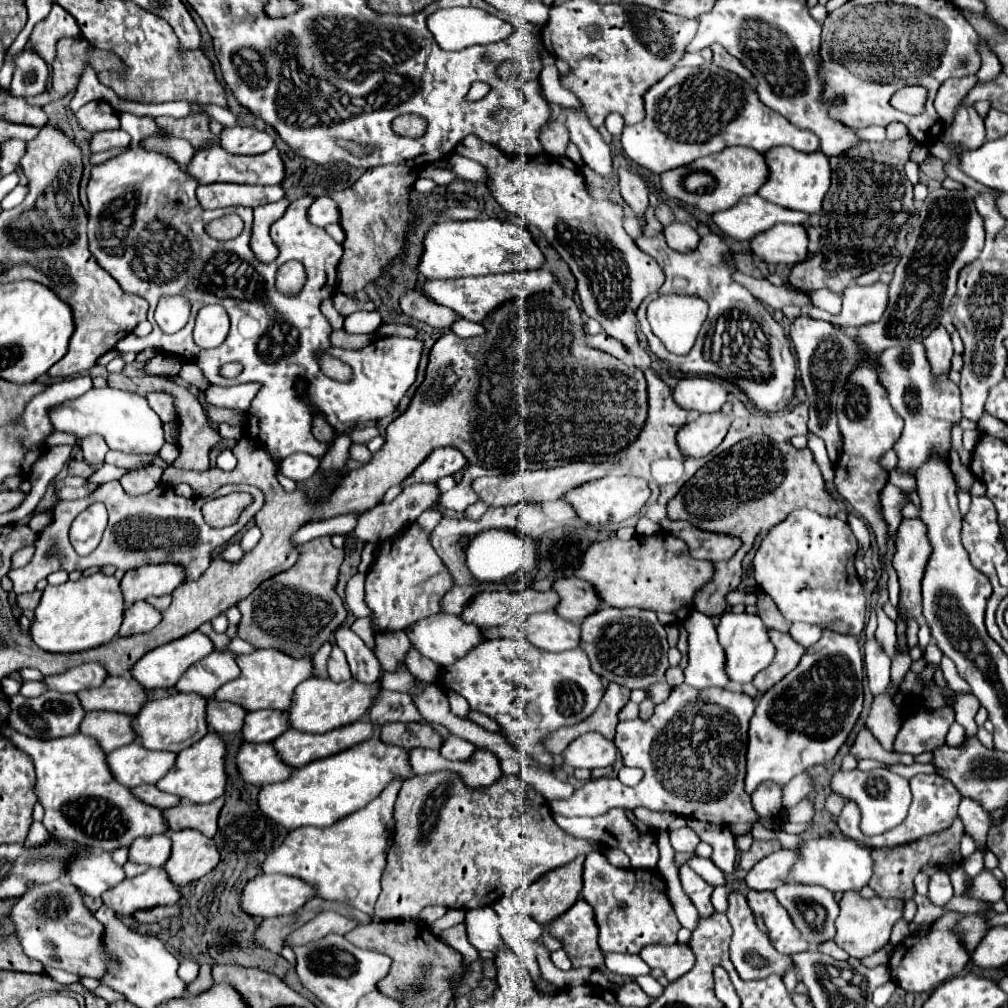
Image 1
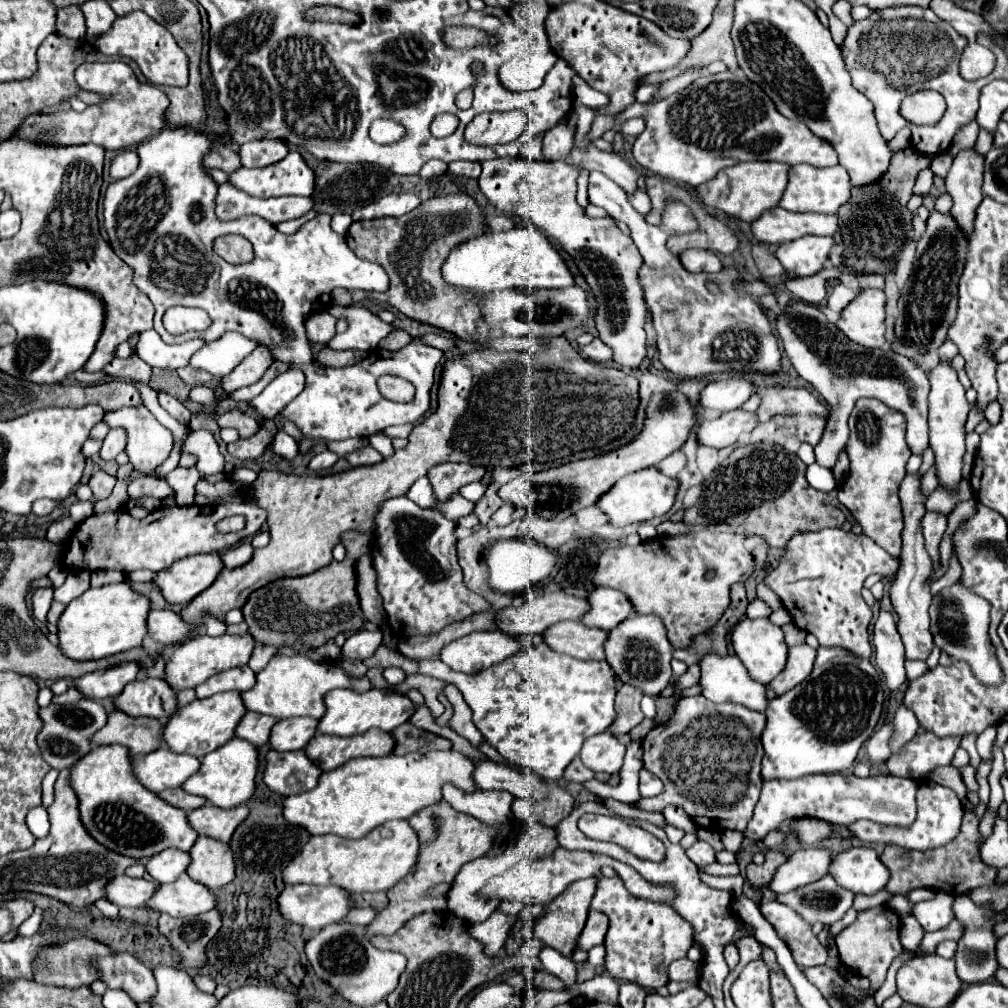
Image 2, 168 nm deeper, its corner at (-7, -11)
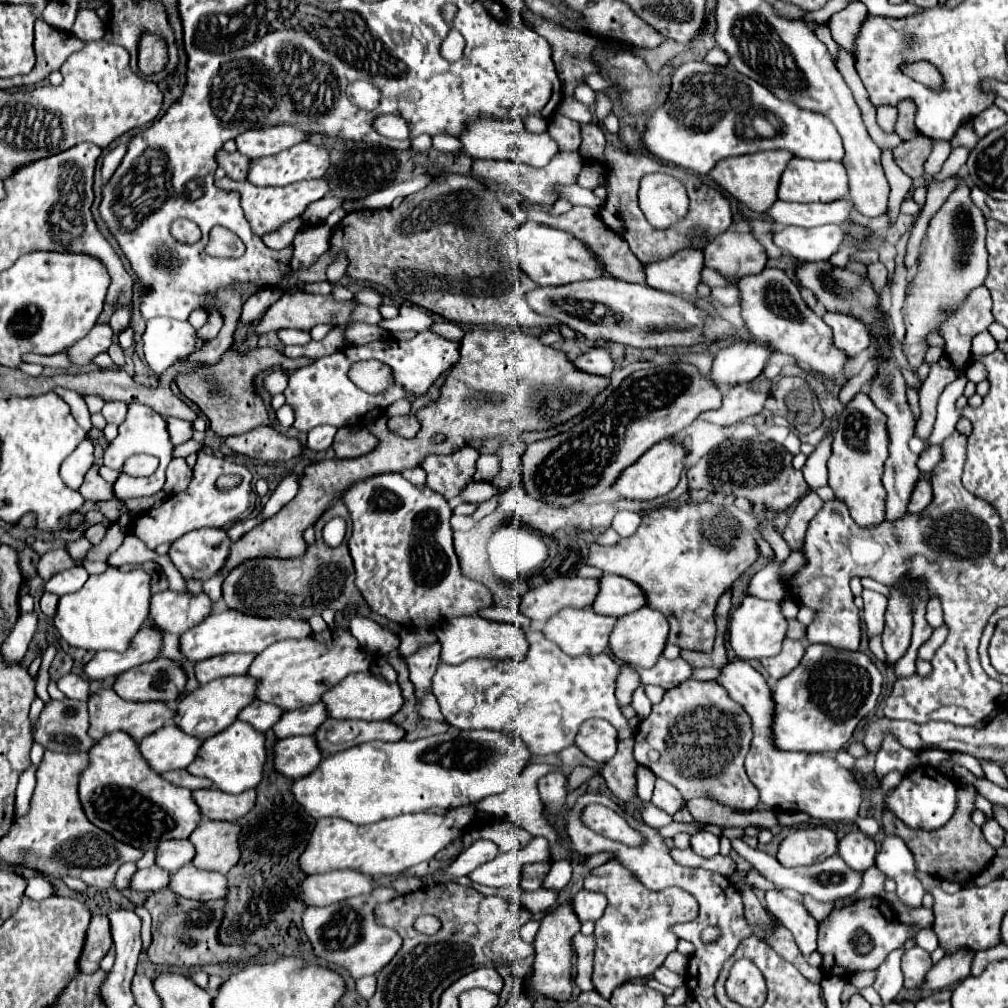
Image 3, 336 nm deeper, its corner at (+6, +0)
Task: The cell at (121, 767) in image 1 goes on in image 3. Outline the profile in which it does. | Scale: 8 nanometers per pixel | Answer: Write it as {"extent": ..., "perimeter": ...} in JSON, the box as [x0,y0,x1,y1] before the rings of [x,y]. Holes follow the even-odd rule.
{"extent":[139,723,201,773],"perimeter":[[[167,723],[157,733],[151,733],[139,743],[143,759],[155,773],[185,769],[197,755],[201,741],[183,733],[173,723]]]}

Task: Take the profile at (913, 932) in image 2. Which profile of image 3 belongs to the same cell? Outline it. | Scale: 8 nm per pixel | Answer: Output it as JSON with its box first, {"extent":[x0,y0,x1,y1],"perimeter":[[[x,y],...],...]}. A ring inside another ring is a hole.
{"extent":[849,971,877,989],"perimeter":[[[867,971],[867,973],[855,973],[849,977],[849,983],[853,983],[857,989],[863,989],[863,987],[869,987],[873,985],[877,973],[875,971]]]}

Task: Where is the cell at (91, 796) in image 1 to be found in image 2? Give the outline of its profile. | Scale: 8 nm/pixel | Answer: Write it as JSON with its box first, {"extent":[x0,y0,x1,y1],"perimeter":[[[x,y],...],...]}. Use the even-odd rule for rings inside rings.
{"extent":[70,744,198,858],"perimeter":[[[120,744],[98,746],[74,764],[70,784],[80,800],[80,816],[86,830],[106,848],[130,856],[152,858],[166,848],[190,850],[198,834],[180,808],[164,804],[158,794],[144,788],[132,774],[132,756]]]}

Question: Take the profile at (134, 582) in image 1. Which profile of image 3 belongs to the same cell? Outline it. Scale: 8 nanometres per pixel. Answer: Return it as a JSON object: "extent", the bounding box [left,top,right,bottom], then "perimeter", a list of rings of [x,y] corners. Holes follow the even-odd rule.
{"extent":[169,529,231,581],"perimeter":[[[197,529],[171,543],[169,559],[189,581],[207,581],[223,567],[231,541],[223,529]]]}

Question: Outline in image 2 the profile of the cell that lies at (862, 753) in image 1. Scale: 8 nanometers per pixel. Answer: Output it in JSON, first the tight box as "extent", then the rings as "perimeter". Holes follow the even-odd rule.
{"extent":[927,766,967,800],"perimeter":[[[953,766],[938,767],[929,773],[927,778],[928,780],[932,780],[932,782],[936,782],[954,790],[961,800],[966,798],[967,787],[963,782],[958,769]]]}

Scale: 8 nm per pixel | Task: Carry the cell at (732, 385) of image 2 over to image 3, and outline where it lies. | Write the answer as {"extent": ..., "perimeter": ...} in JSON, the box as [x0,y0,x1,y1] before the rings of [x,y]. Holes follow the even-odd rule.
{"extent":[709,341,773,387],"perimeter":[[[735,341],[733,345],[721,349],[713,359],[713,367],[709,379],[717,387],[725,385],[741,385],[753,381],[761,375],[765,361],[773,349],[761,343]]]}

